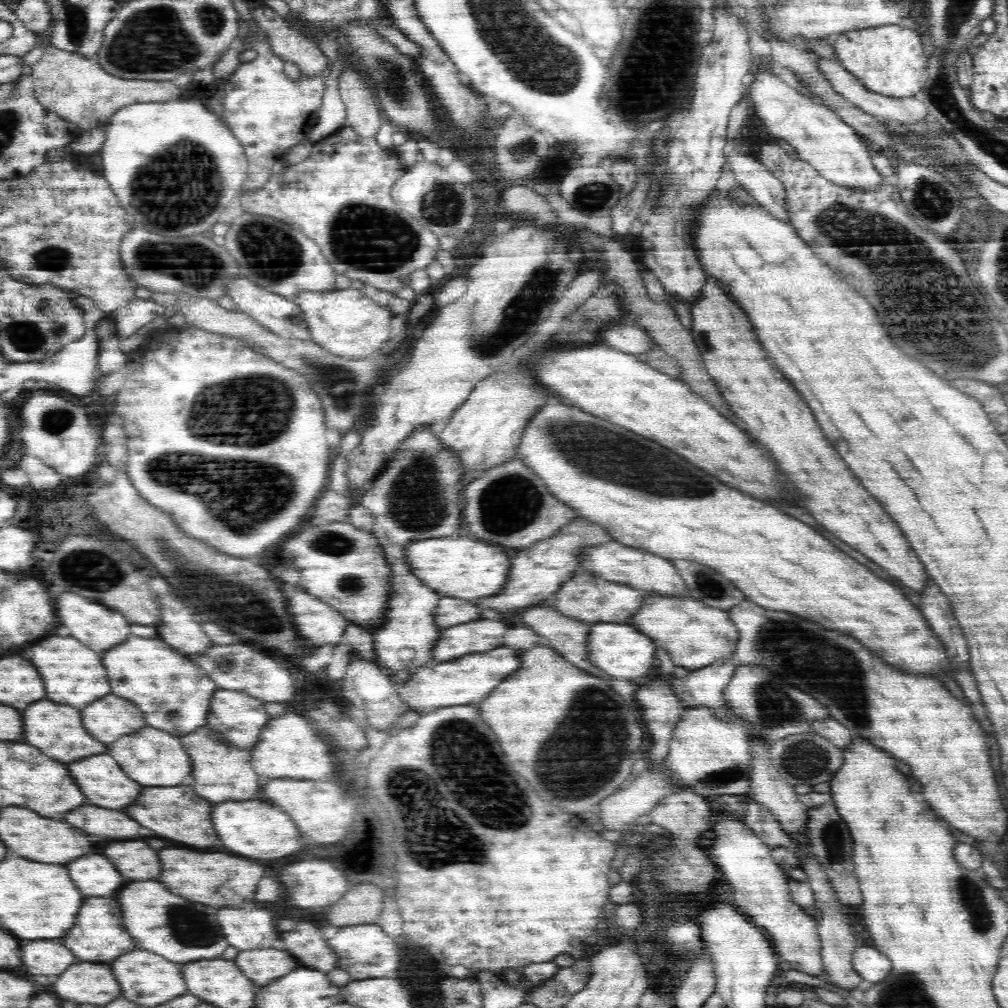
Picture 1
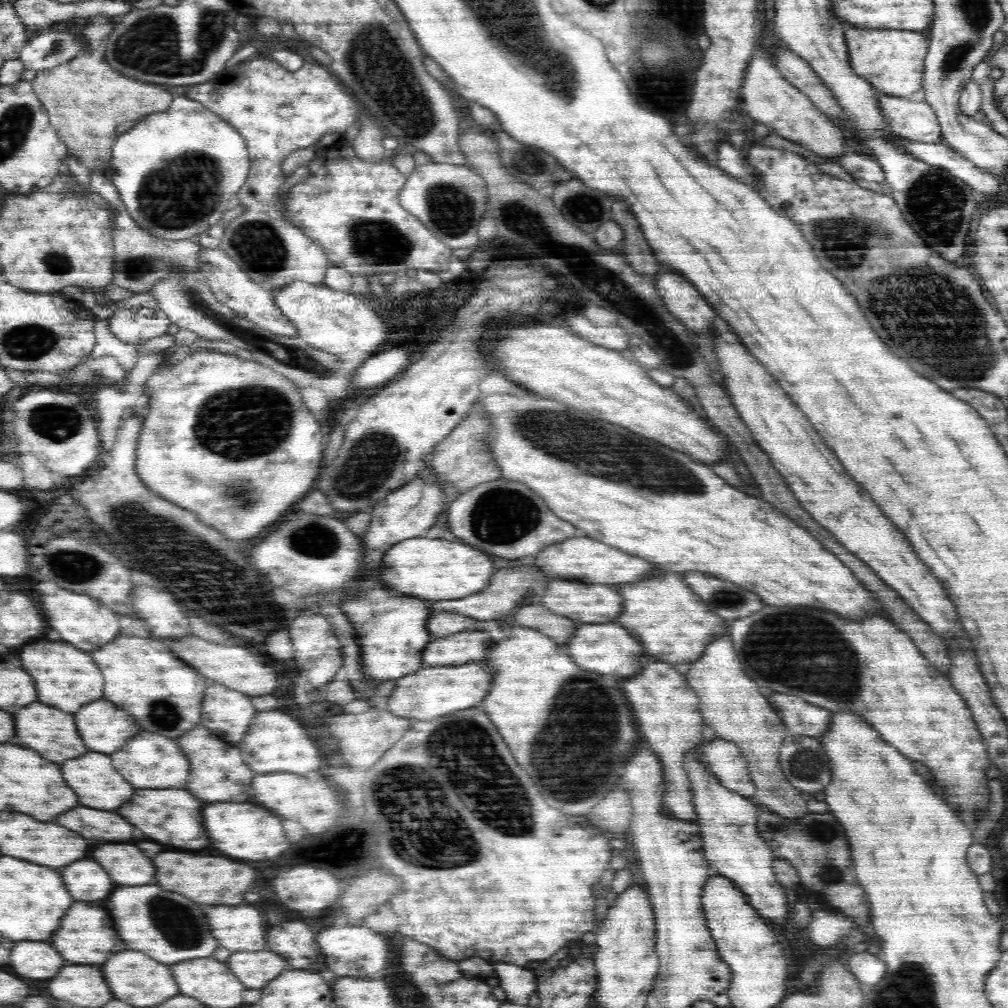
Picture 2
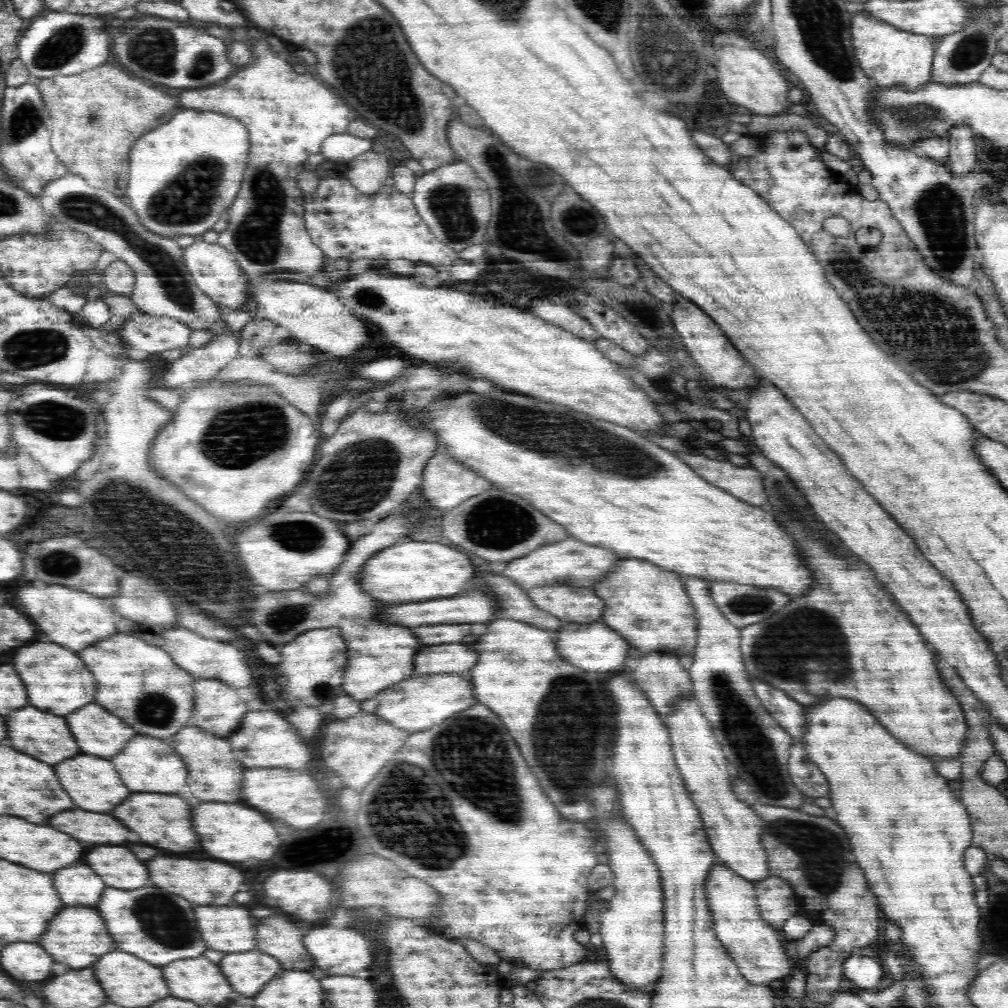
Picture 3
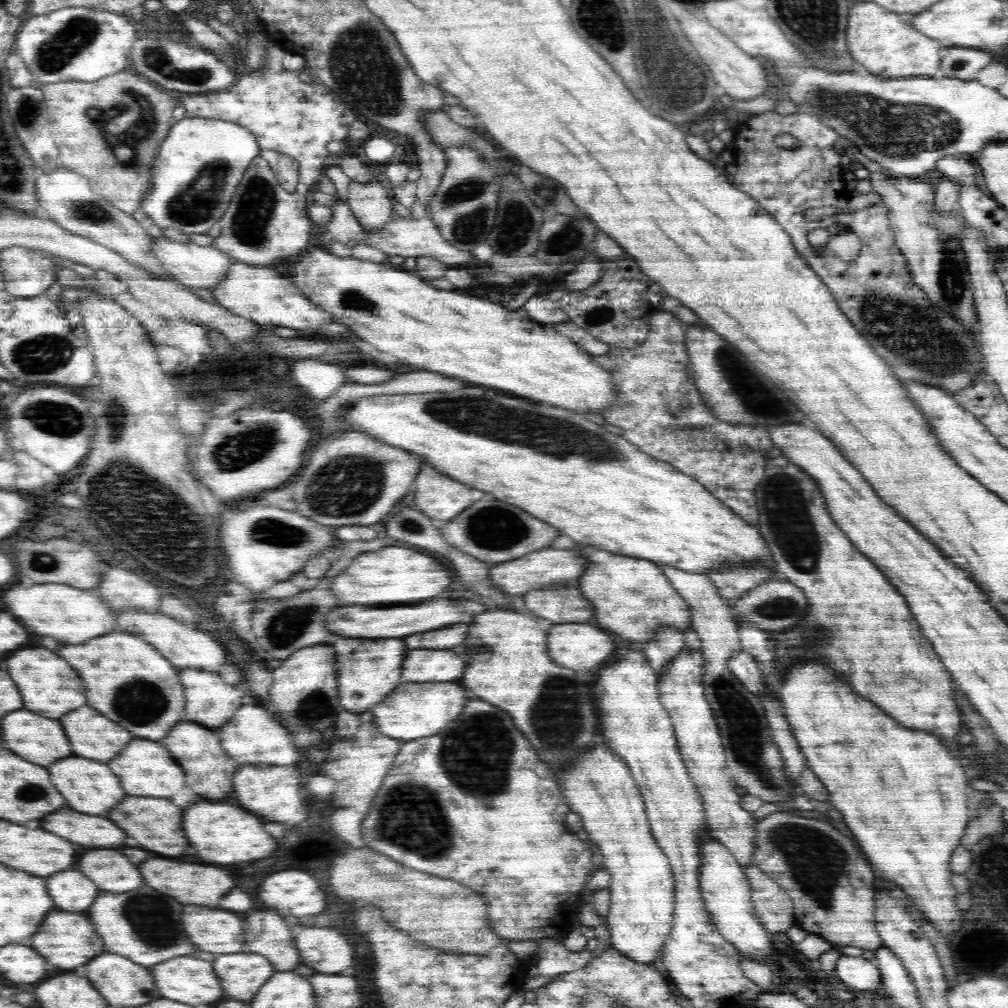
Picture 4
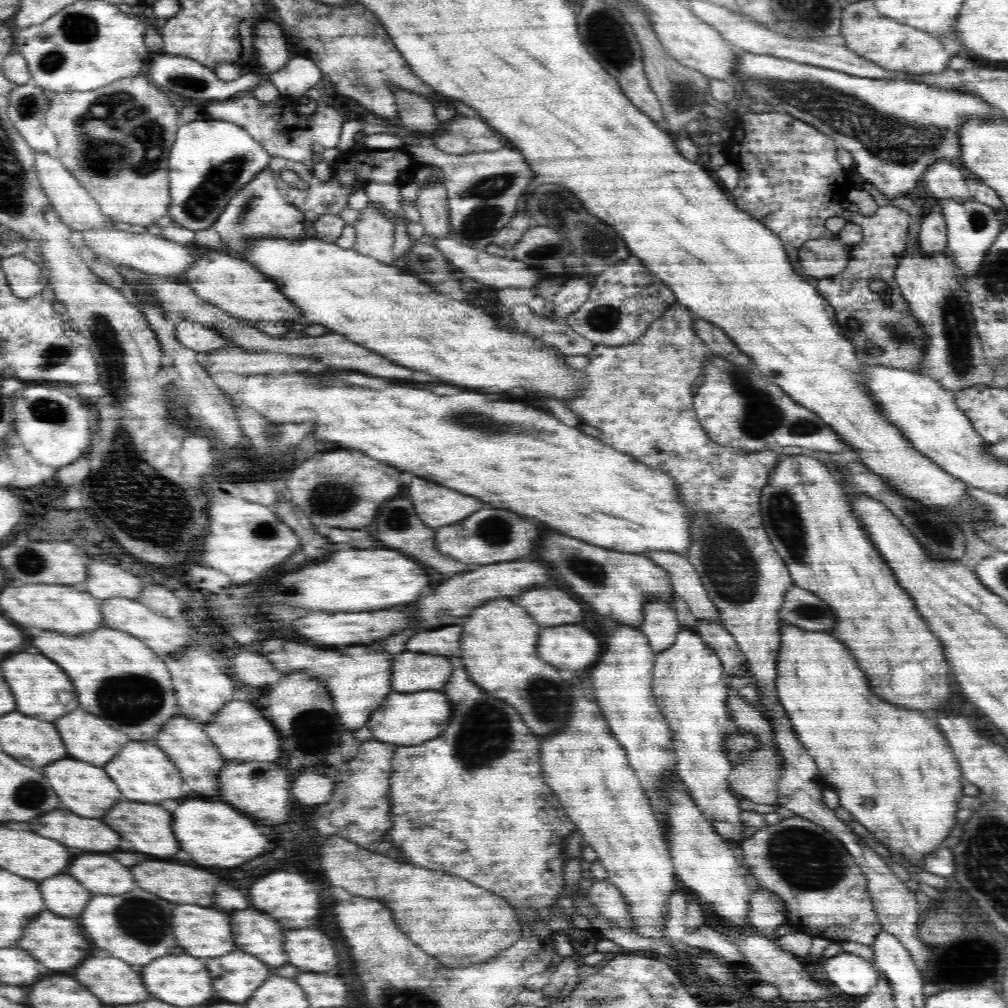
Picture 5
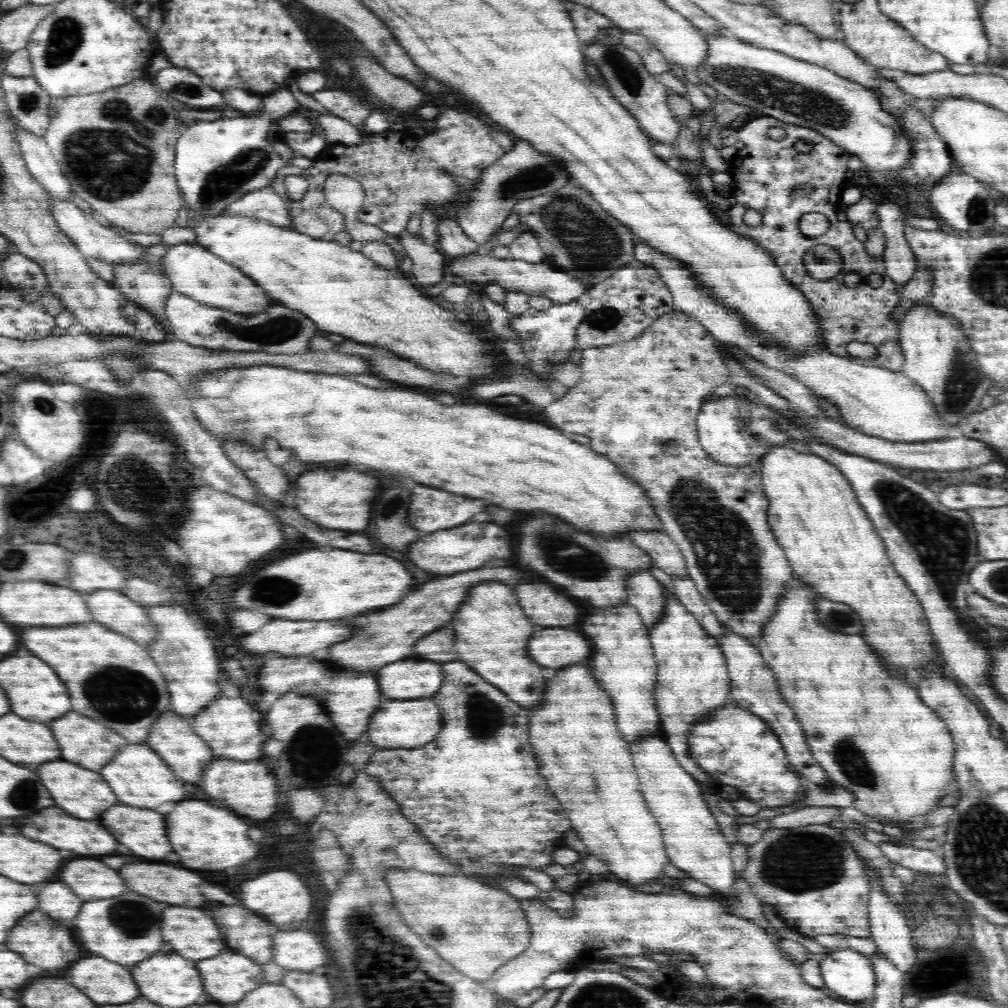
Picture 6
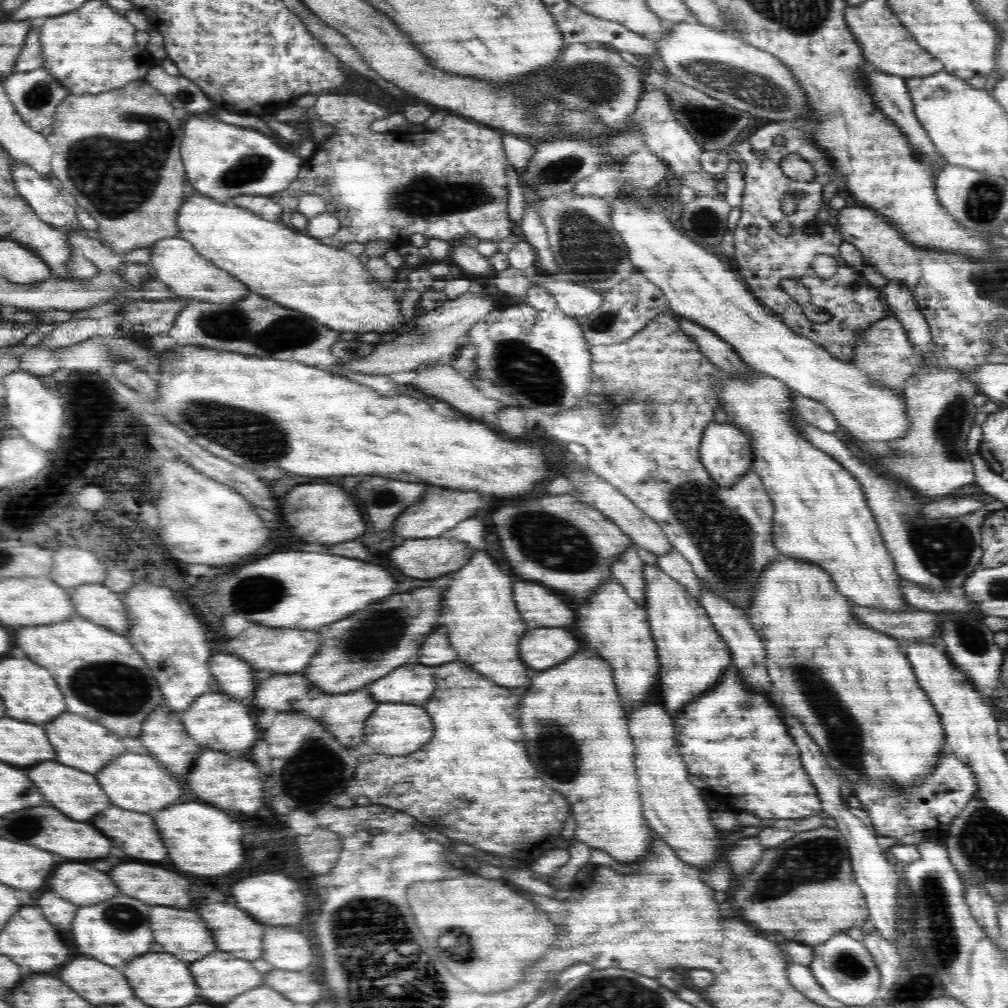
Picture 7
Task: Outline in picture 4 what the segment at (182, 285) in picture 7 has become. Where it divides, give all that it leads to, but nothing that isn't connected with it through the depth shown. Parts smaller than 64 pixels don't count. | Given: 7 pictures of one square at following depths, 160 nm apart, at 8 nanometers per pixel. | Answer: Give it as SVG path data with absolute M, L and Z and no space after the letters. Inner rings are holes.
M234 262L226 280L212 290L212 296L219 306L258 325L274 325L276 328L285 327L292 331L312 332L312 330L320 330L328 322L334 322L332 316L320 310L315 302L305 296L298 285L288 282L284 274L280 276L272 268L256 268Z

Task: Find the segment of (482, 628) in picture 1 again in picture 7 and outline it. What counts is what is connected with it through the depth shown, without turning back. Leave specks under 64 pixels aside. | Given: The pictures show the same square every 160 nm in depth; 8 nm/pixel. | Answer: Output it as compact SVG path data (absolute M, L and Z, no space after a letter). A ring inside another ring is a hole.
M404 664L390 672L388 676L369 684L371 696L378 703L398 702L424 704L424 698L430 698L434 692L434 674L432 666L422 664Z

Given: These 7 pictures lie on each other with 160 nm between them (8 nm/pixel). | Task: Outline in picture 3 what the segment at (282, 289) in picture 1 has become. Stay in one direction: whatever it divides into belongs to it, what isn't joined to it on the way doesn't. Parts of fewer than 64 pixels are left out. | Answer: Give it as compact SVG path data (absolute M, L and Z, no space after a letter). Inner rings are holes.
M266 34L264 38L252 39L252 64L214 86L186 90L186 104L192 104L192 108L204 108L228 115L238 119L248 129L251 148L246 172L240 190L225 215L228 226L219 232L217 243L234 255L236 262L249 278L270 274L276 270L292 270L304 274L320 272L326 256L324 251L314 244L306 230L301 210L302 190L296 180L298 174L304 172L304 162L308 160L308 156L320 154L324 139L332 134L346 133L348 124L356 120L352 107L346 106L346 102L342 102L330 90L330 86L326 88L310 74L298 74L290 61L274 53L277 47L268 44Z

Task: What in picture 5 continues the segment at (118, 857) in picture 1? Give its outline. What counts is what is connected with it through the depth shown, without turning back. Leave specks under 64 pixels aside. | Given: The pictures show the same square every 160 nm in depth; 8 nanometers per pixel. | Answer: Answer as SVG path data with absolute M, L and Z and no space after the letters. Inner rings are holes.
M84 854L76 858L68 874L92 894L124 894L136 886L130 870L106 854Z

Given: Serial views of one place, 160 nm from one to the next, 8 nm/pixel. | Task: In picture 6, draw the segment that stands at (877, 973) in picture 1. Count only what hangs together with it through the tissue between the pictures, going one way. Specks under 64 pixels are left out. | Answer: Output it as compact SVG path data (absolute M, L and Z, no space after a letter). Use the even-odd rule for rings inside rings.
M850 947L834 948L819 964L827 992L846 1000L866 1000L874 994L876 977L869 957Z

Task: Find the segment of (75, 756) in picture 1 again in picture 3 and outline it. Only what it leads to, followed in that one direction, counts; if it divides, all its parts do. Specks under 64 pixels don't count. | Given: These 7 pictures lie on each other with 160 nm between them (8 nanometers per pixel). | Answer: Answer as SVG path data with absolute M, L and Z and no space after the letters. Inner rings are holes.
M26 706L8 716L8 738L12 742L12 748L20 748L20 752L32 752L38 760L44 760L46 764L56 764L66 758L72 758L80 752L74 736L70 734L70 728L62 716L46 714L38 708Z

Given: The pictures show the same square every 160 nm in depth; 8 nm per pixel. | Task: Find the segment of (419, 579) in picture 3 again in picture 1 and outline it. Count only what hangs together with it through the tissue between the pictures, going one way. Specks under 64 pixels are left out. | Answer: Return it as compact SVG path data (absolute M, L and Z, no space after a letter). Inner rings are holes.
M462 536L432 538L412 544L412 564L416 564L416 572L420 572L436 592L442 596L460 596L464 600L498 594L512 570L512 562L500 546L490 546Z

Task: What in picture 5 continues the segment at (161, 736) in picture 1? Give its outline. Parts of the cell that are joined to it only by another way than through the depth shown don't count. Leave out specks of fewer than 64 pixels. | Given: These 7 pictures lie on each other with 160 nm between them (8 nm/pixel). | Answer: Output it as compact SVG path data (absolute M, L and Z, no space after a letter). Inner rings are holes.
M128 742L120 754L110 760L104 770L116 784L120 784L120 792L126 800L140 800L140 802L162 802L166 798L182 796L182 776L178 768L162 748L148 744L148 742Z

